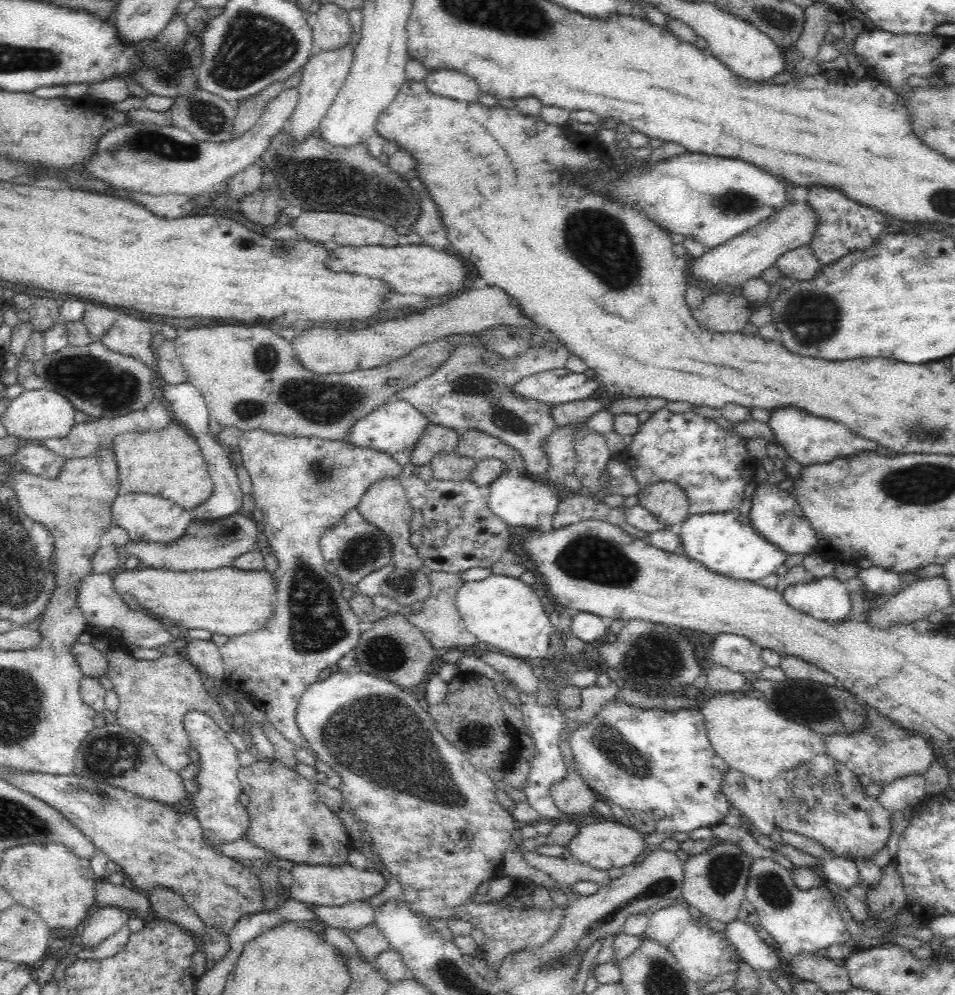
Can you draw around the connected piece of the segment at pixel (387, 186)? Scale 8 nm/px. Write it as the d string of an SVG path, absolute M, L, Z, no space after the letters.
M284 127L270 137L268 146L259 156L258 163L274 176L277 191L285 206L300 206L304 211L358 214L358 216L376 218L388 226L394 227L394 224L402 224L409 228L419 215L418 202L410 196L409 183L405 182L402 176L391 171L388 165L370 157L364 146L365 143L362 142L362 144L350 146L350 148L335 148L322 139L311 135L298 141L296 137L292 137L290 129Z

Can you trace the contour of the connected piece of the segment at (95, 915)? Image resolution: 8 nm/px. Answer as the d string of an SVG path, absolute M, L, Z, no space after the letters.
M119 906L93 909L81 935L84 946L100 944L106 938L110 938L112 934L116 934L127 923L124 911Z

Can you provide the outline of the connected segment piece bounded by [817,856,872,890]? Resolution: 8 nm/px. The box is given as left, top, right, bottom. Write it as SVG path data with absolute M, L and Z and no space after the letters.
M832 856L821 860L818 868L824 882L838 887L850 888L856 881L864 884L868 890L872 884L866 883L860 874L858 874L855 861L844 856Z

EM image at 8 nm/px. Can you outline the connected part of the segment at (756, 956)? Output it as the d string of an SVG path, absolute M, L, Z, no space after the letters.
M736 917L725 924L725 935L740 951L744 963L753 969L769 971L780 966L787 977L792 974L789 967L777 955L775 947L758 937L757 926Z

